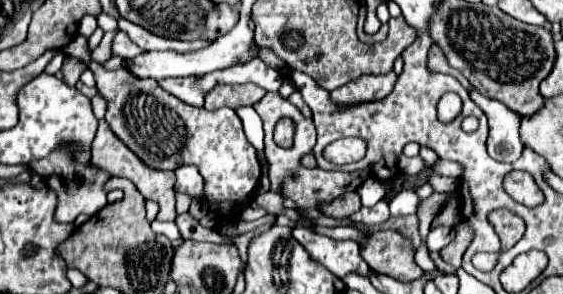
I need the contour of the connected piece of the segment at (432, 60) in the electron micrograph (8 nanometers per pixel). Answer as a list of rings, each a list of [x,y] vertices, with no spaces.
[[[433,45],[433,47],[429,49],[429,69],[431,69],[431,71],[437,71],[437,73],[449,73],[449,75],[453,75],[457,81],[461,81],[463,87],[467,87],[467,89],[471,87],[469,81],[467,81],[457,69],[449,67],[449,63],[447,63],[443,51],[441,51],[437,45]]]

